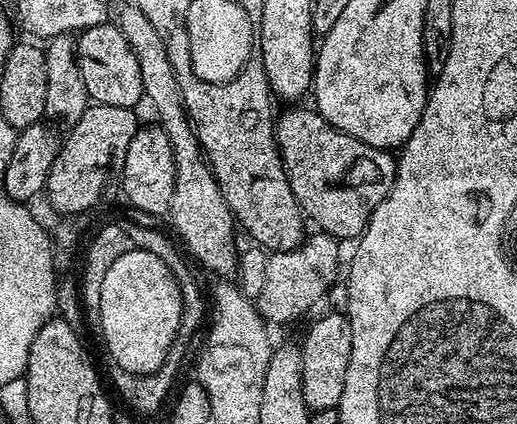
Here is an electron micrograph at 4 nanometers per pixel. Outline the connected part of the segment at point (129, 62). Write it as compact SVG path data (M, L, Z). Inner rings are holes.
M118 25L92 26L88 30L79 31L76 38L76 59L82 84L86 84L86 92L93 103L101 106L139 107L144 93L142 72L138 72L132 45L126 36L122 36Z

